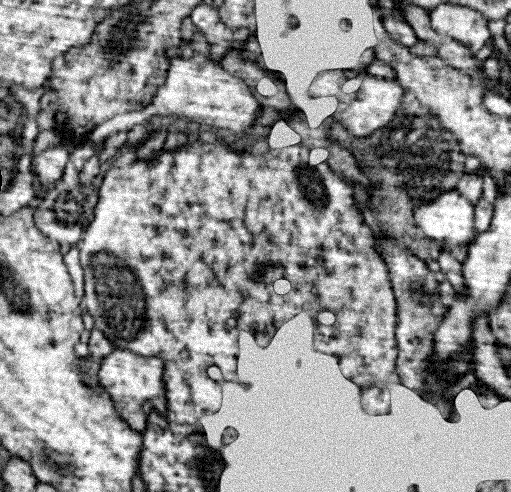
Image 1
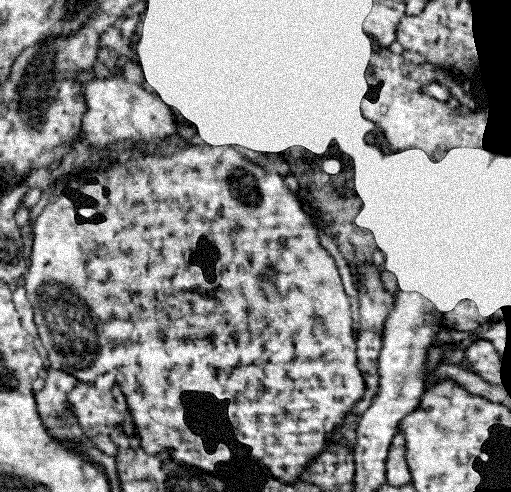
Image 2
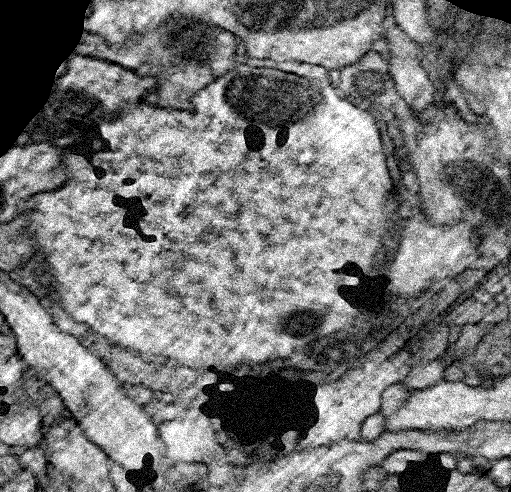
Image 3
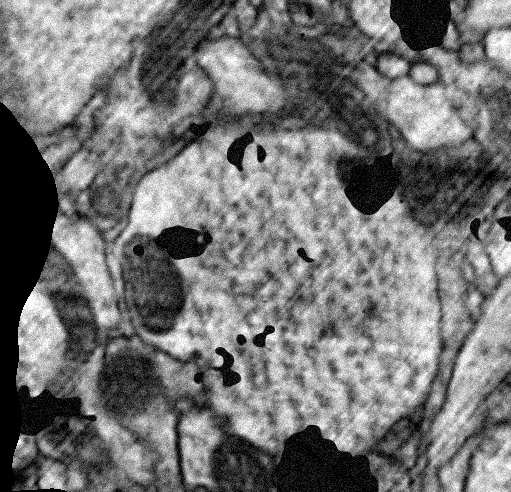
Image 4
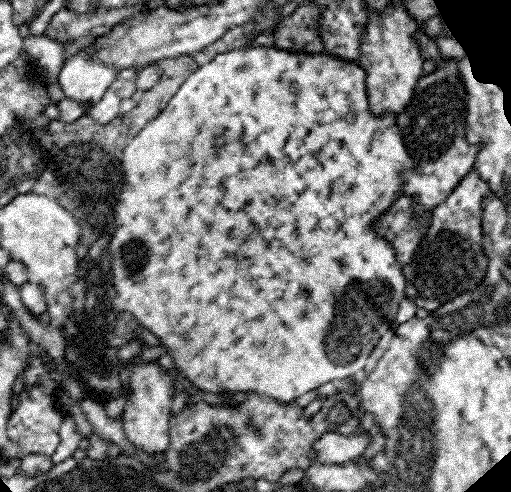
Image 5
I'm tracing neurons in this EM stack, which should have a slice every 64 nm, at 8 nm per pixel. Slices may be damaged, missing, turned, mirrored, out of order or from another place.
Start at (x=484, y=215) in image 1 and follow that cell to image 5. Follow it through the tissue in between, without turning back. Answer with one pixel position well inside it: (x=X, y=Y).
(x=48, y=58)

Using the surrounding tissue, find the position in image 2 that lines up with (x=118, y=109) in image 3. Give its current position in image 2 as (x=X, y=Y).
(x=156, y=449)

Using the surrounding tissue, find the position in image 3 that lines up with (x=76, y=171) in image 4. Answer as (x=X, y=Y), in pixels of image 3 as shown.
(x=407, y=67)

